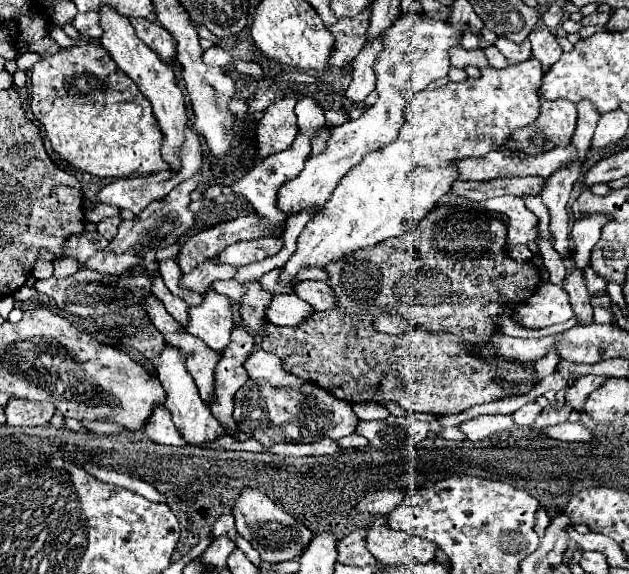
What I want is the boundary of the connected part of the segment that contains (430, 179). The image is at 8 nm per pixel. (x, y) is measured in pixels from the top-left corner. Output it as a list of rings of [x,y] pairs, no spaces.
[[[537,59],[523,61],[519,65],[509,65],[505,69],[481,69],[479,79],[467,79],[463,83],[447,83],[435,91],[417,93],[405,107],[405,123],[399,129],[397,141],[387,147],[369,153],[363,161],[351,169],[335,187],[331,199],[325,203],[323,211],[315,215],[303,229],[297,239],[297,251],[283,265],[279,283],[295,287],[297,275],[305,267],[323,269],[325,265],[339,261],[355,249],[375,247],[383,239],[399,237],[405,231],[411,231],[419,221],[433,209],[433,205],[447,193],[451,183],[457,179],[457,171],[451,165],[455,159],[465,157],[483,157],[485,153],[507,147],[507,139],[513,137],[513,131],[533,123],[539,115],[539,85],[543,79],[543,69]]]

